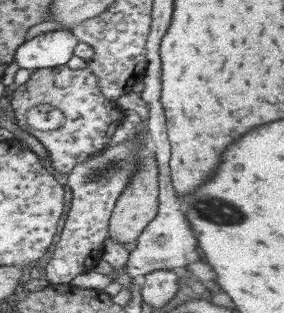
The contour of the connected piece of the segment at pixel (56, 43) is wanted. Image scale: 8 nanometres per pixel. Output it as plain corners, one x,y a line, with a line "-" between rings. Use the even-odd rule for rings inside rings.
69,29
43,32
19,46
16,61
19,67
31,71
66,66
79,42

